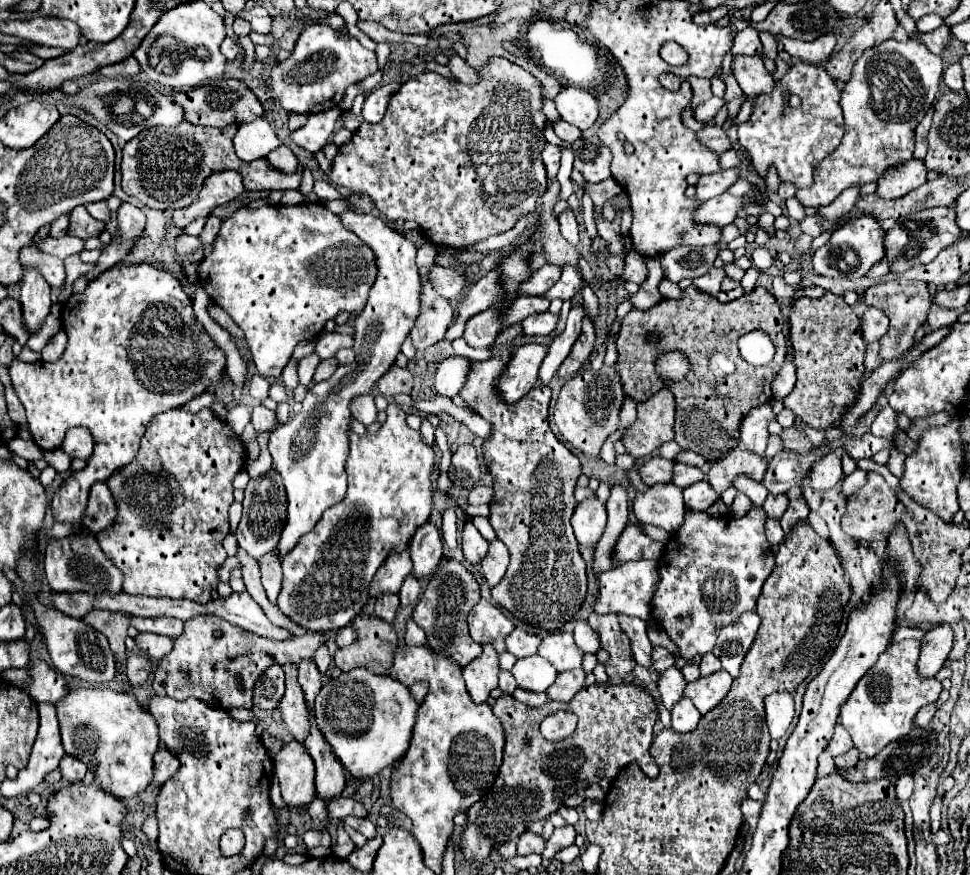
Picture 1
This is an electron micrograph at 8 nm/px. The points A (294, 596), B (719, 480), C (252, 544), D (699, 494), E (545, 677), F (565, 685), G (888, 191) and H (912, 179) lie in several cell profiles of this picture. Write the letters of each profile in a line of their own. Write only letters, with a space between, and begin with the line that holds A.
A
B
C
D
E
F
G H

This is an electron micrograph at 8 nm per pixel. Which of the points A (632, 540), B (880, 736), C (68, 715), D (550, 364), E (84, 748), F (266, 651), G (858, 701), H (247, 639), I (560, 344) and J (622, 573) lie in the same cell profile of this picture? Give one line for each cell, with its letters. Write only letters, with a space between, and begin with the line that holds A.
A
B G
C E
D I
F H
J

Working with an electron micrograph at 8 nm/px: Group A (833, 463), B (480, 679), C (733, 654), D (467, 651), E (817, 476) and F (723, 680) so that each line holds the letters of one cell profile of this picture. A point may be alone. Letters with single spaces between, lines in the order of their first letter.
A E
B
C
D
F

